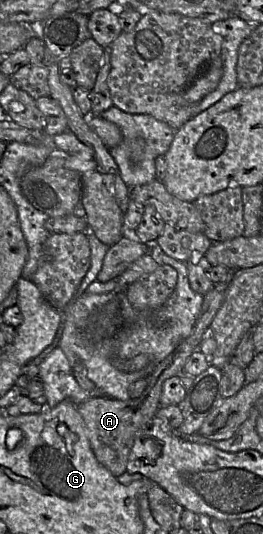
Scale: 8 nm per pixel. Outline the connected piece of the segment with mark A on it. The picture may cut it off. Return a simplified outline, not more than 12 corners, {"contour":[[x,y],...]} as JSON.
{"contour":[[205,296],[190,335],[146,378],[137,399],[78,406],[97,461],[126,472],[137,435],[157,414],[164,382],[183,374],[225,298]]}

